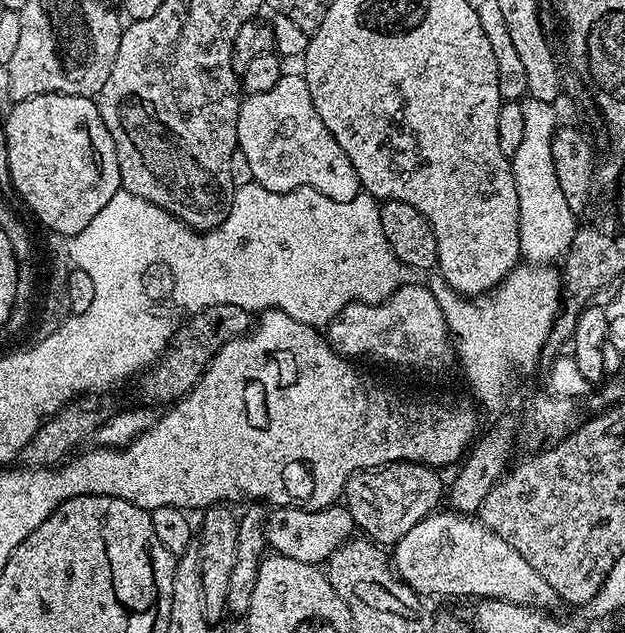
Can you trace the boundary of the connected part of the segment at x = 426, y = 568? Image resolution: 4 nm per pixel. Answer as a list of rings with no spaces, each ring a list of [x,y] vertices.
[[[434,512],[429,514],[407,536],[403,536],[392,547],[391,565],[415,593],[422,596],[438,594],[441,598],[469,598],[473,600],[493,599],[495,601],[509,601],[511,604],[523,605],[529,609],[543,611],[556,611],[559,599],[555,588],[519,556],[519,552],[513,547],[510,539],[498,534],[492,526],[485,526],[476,517],[452,512],[453,514],[441,514]]]

